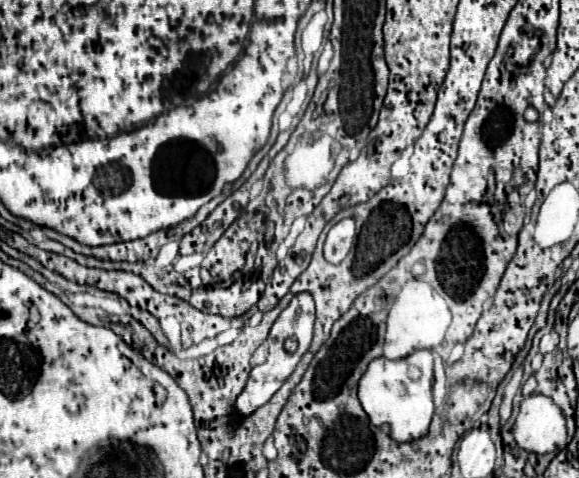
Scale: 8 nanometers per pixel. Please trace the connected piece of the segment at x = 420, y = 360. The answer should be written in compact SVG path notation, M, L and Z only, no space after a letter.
M429 350L413 352L401 360L377 358L359 380L359 400L375 426L389 426L395 442L413 442L427 434L433 416L433 354Z

